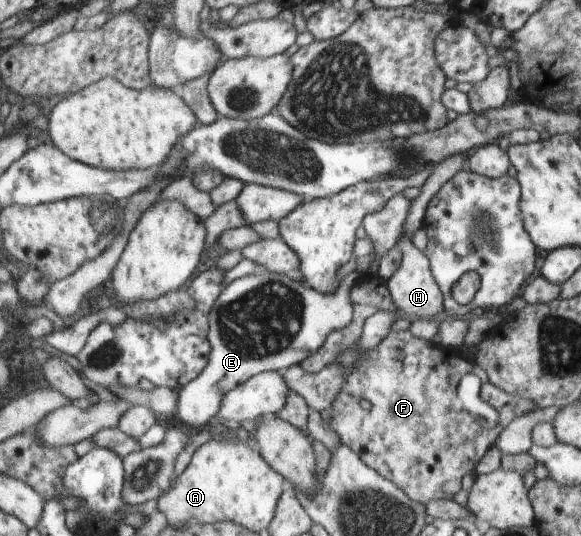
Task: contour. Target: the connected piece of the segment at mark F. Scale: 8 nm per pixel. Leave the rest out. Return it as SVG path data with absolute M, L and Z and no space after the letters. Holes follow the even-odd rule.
M410 330L389 332L370 352L360 352L355 344L342 353L335 363L352 370L332 402L333 418L328 422L332 430L339 436L341 444L350 446L350 450L356 451L378 474L396 483L411 499L425 505L430 501L453 499L461 489L462 478L470 470L475 470L484 454L496 444L502 430L515 418L539 408L531 399L508 393L491 383L485 368L478 366L473 358L469 359L456 347L439 346L416 338ZM465 374L475 374L481 378L480 398L498 412L498 424L494 428L483 428L470 412L459 409L456 391ZM364 399L371 402L371 410L362 408L361 400Z

